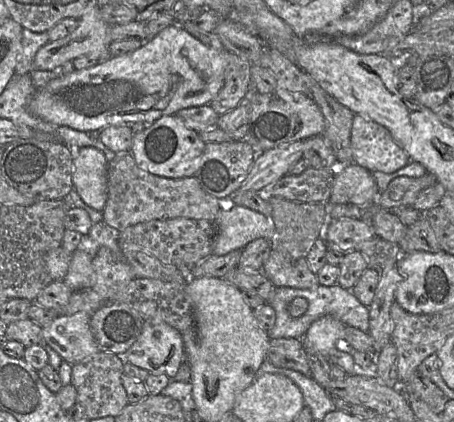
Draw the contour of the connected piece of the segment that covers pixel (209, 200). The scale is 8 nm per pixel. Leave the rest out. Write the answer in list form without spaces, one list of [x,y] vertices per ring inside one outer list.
[[[118,153],[108,164],[107,202],[103,221],[121,232],[129,226],[152,220],[185,218],[216,221],[221,201],[207,194],[195,177],[169,179],[150,174],[138,167],[132,153]]]

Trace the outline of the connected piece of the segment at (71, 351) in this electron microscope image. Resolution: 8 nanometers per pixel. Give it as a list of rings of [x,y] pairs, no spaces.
[[[86,312],[59,315],[42,327],[42,338],[63,359],[75,365],[96,354],[99,350]]]

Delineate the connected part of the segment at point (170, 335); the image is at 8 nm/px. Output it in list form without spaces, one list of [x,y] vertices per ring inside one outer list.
[[[144,321],[136,342],[122,356],[124,363],[128,361],[151,374],[166,374],[171,380],[186,361],[181,334],[165,322]]]

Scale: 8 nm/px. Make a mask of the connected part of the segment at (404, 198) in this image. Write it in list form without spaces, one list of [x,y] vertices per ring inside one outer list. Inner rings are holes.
[[[427,173],[419,178],[400,176],[394,178],[383,193],[380,193],[375,206],[384,210],[411,206],[418,194],[437,182],[433,174]]]

